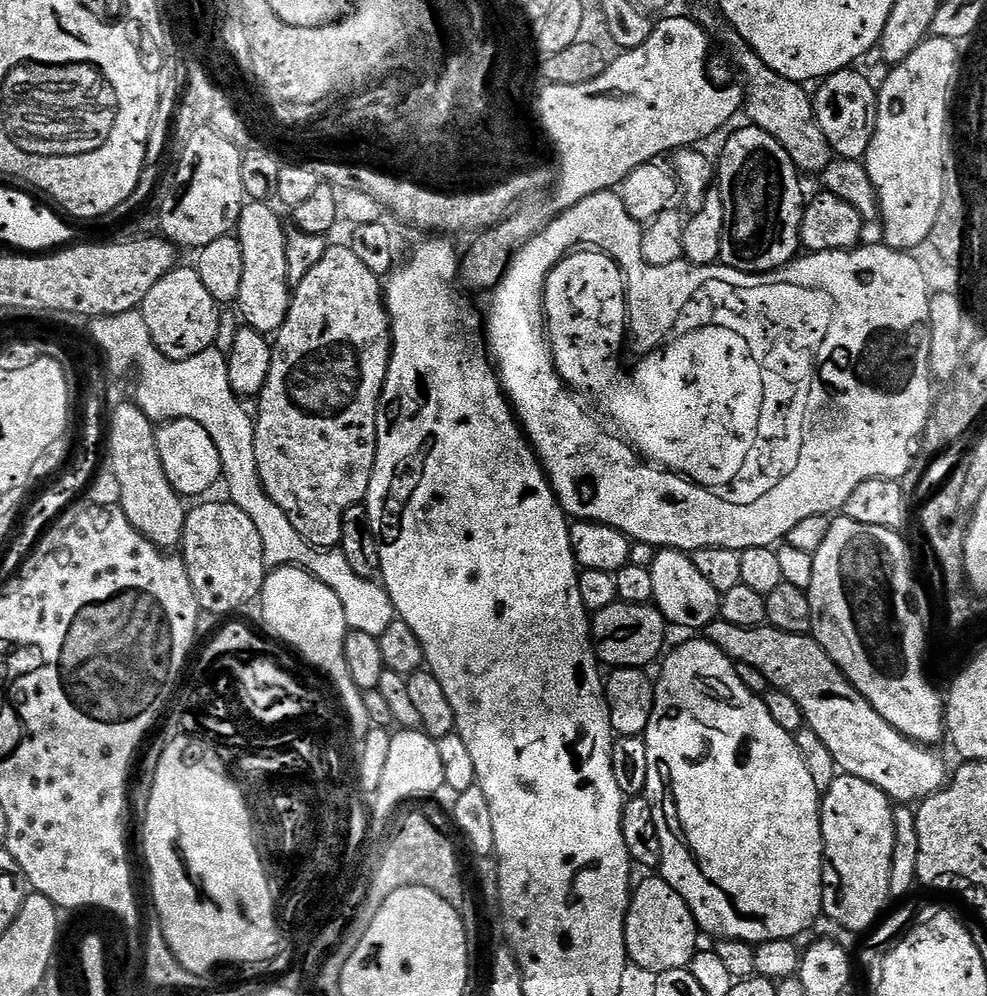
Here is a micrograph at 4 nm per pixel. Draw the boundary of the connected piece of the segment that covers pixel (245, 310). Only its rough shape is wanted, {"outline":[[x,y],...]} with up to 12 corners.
{"outline":[[245,203],[243,323],[275,334],[290,303],[286,225]]}

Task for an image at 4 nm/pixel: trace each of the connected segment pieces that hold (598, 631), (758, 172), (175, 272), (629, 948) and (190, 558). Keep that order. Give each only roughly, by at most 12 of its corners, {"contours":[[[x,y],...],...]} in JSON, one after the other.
{"contours":[[[617,602],[590,620],[613,669],[659,661],[670,625],[651,603]],[[766,130],[724,144],[719,263],[786,267],[801,251],[802,173]],[[195,267],[146,294],[142,324],[171,360],[215,345],[222,312]],[[663,878],[639,881],[624,920],[631,963],[688,968],[696,919]],[[200,504],[182,559],[205,613],[259,597],[258,526],[236,504]]]}

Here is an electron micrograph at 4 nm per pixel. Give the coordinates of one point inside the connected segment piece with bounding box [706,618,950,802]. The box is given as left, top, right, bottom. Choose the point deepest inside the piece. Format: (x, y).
(864, 745)

